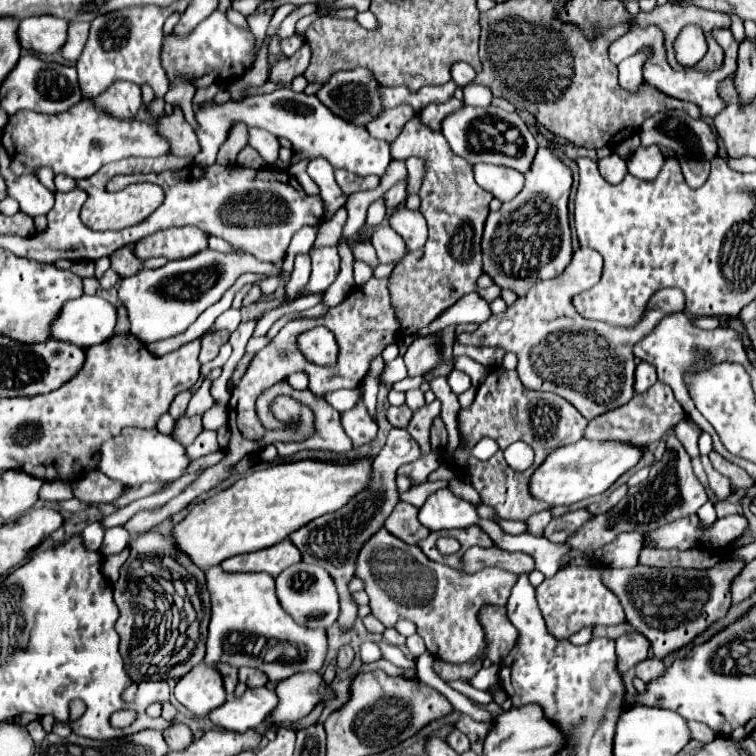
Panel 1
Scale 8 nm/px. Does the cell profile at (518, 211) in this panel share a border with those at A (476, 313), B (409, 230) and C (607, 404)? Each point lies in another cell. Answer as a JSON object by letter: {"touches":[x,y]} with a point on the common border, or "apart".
{"A":"apart","B":"apart","C":{"touches":[548,278]}}

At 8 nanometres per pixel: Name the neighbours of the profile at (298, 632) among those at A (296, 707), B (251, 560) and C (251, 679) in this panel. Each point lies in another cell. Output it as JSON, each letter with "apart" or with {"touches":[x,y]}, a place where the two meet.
{"A":{"touches":[297,673]},"B":{"touches":[247,572]},"C":{"touches":[256,669]}}

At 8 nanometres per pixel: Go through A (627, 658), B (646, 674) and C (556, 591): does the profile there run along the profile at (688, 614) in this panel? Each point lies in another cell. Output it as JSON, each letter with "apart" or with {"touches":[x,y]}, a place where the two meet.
{"A":{"touches":[646,639]},"B":{"touches":[656,655]},"C":{"touches":[612,593]}}

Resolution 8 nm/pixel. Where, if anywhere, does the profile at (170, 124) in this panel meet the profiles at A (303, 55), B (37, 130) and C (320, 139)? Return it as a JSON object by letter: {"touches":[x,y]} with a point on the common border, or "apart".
{"A":"apart","B":{"touches":[164,135]},"C":{"touches":[198,143]}}

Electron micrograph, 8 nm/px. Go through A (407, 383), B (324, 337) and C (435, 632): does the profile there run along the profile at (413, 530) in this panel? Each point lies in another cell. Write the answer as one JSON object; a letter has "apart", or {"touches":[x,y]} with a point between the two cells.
{"A":"apart","B":"apart","C":{"touches":[398,537]}}

